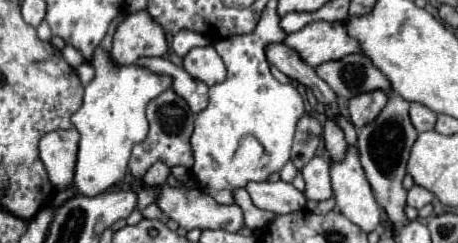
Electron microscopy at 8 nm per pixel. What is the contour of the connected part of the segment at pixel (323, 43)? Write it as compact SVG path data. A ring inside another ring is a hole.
M342 21L310 23L296 33L288 33L282 43L294 49L300 59L310 67L318 67L320 63L336 61L344 55L358 53L358 43L356 39L348 37Z

